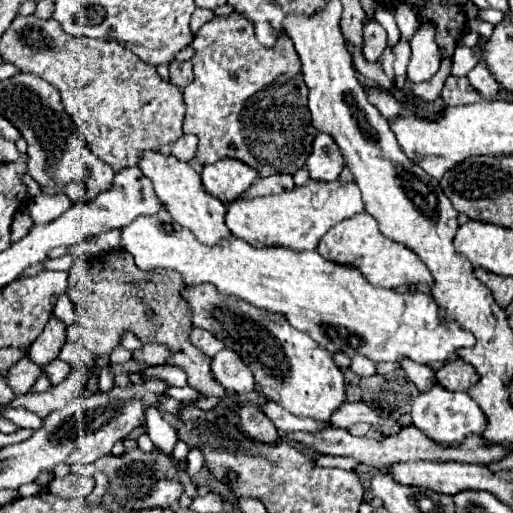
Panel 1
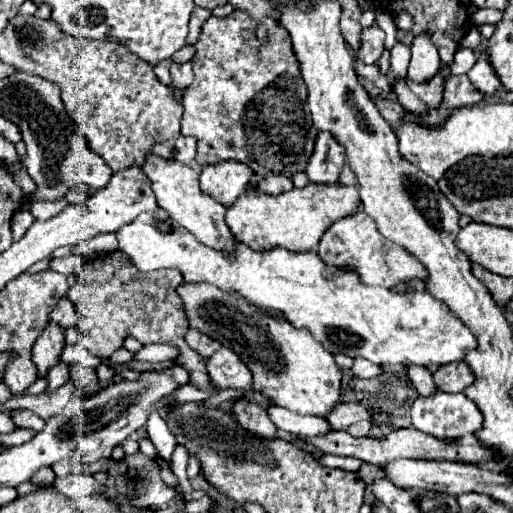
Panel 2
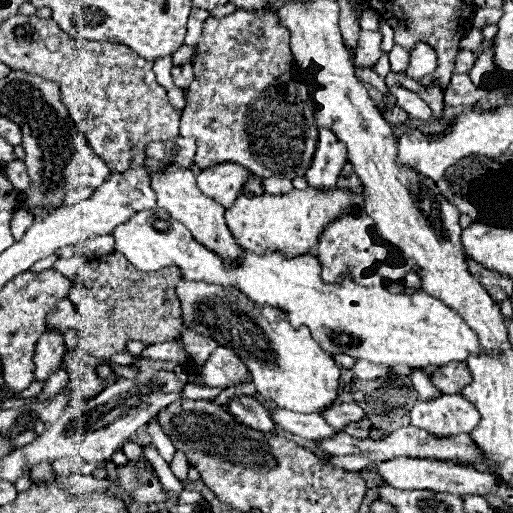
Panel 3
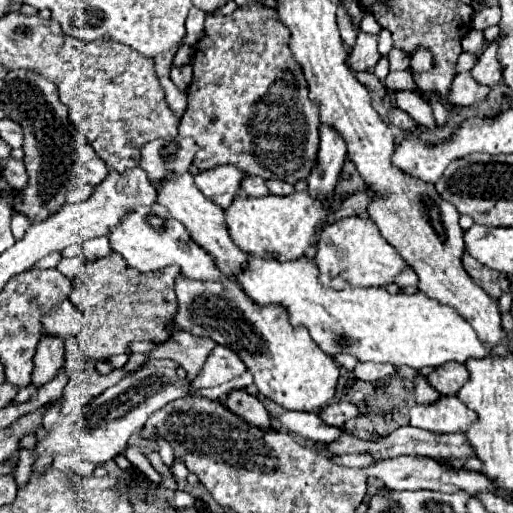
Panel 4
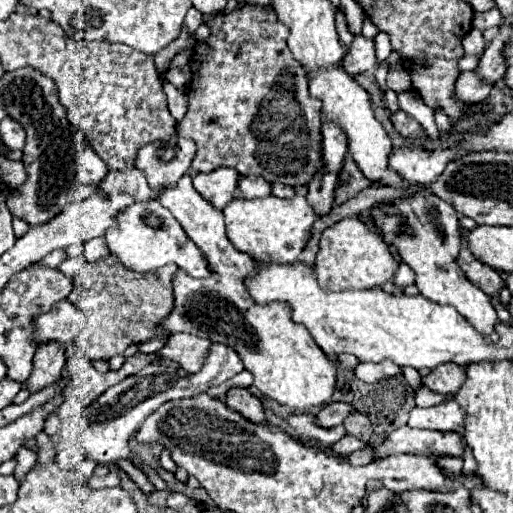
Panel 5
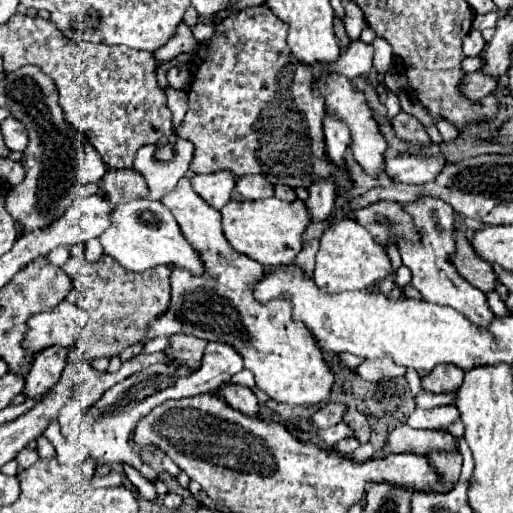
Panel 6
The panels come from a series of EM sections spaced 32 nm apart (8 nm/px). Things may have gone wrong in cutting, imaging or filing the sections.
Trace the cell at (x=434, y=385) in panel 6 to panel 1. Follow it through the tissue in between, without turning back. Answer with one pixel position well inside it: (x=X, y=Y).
(x=457, y=376)

